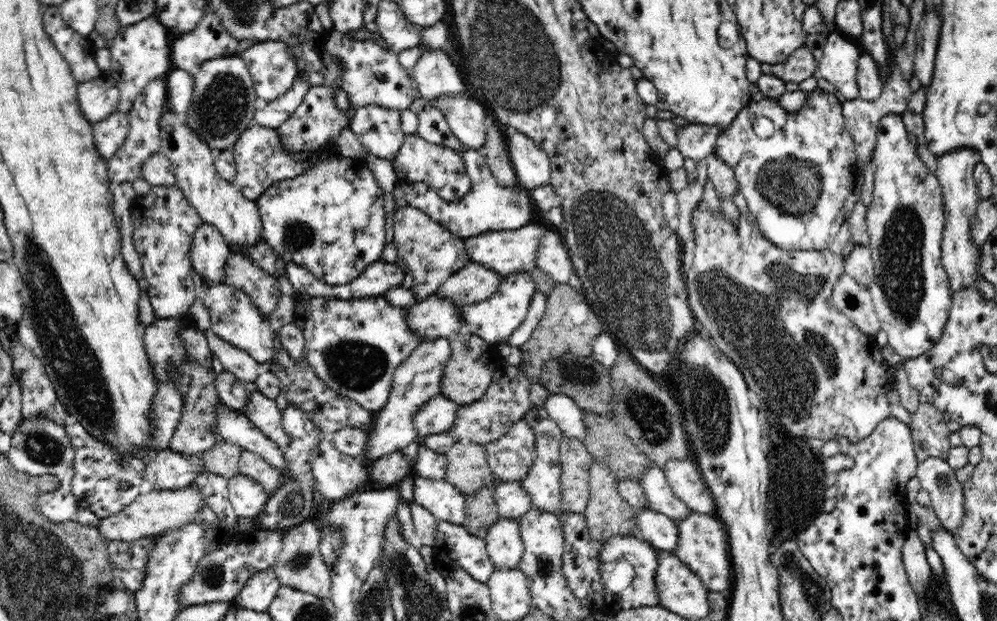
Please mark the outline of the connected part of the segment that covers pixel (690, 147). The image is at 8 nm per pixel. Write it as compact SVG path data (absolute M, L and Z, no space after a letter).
M689 124L678 128L677 149L694 161L706 158L710 152L715 152L717 138L722 128L708 124Z

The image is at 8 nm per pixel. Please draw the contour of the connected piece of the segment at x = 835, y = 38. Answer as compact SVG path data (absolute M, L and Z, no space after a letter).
M837 29L826 35L823 56L817 66L818 72L820 72L822 78L826 78L830 84L833 84L836 89L840 90L840 94L843 94L848 100L860 99L857 68L862 53L864 53L863 49L856 40L844 36Z

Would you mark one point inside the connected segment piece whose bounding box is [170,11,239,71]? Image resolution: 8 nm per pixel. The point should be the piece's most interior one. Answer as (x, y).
(209, 40)

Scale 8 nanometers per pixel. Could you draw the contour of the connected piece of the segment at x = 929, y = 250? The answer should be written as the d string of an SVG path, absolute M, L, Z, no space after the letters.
M892 113L885 115L878 125L874 162L872 200L866 211L865 221L869 236L869 251L874 265L874 280L869 290L874 310L881 322L881 330L888 335L888 347L903 359L915 359L934 348L944 332L949 318L953 295L950 283L941 261L941 242L945 227L945 209L941 186L935 173L926 169L926 164L918 159L913 141L908 138L904 127L905 115Z

